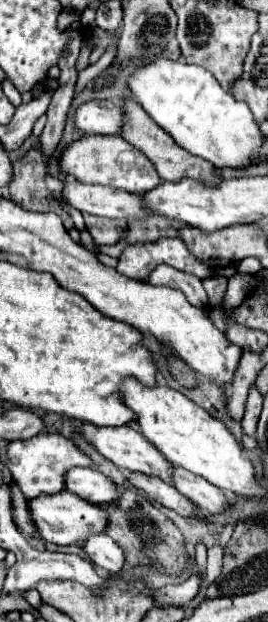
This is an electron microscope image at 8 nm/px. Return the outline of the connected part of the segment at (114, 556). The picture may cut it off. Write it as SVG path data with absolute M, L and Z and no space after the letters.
M91 533L81 547L89 555L91 563L103 567L111 575L117 575L125 563L119 545L115 545L115 541L105 533Z

